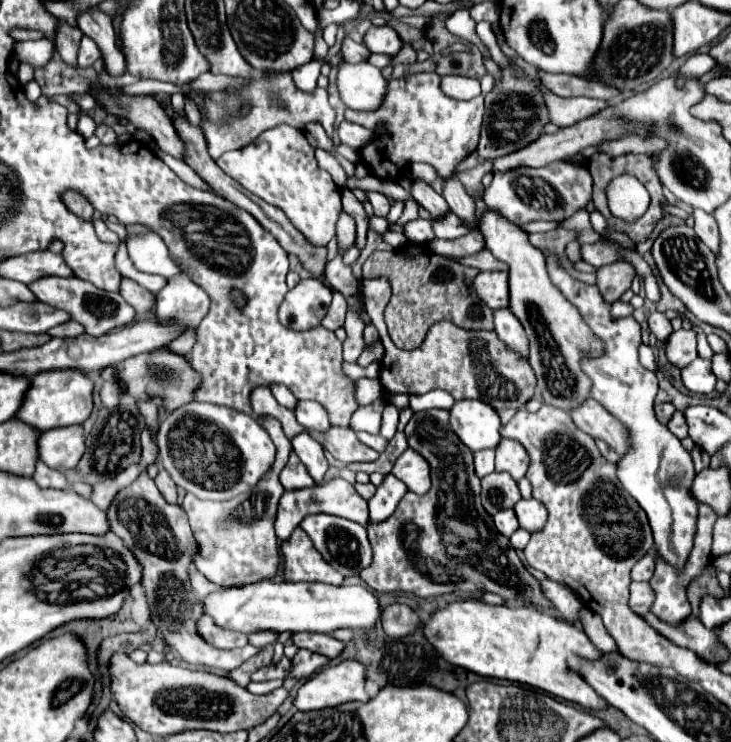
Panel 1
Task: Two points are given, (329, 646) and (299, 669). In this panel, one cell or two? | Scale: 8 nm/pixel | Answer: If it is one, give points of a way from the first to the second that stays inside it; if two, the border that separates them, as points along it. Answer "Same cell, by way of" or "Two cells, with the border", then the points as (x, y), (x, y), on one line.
Two cells, with the border (300, 648), (315, 651), (316, 653), (322, 655), (326, 655), (326, 657), (329, 657), (333, 662)

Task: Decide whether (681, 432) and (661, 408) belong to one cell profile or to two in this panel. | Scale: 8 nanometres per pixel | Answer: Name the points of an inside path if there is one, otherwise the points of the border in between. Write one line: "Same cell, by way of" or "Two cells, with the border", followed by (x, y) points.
Two cells, with the border (667, 425), (670, 422), (672, 415), (677, 410)

